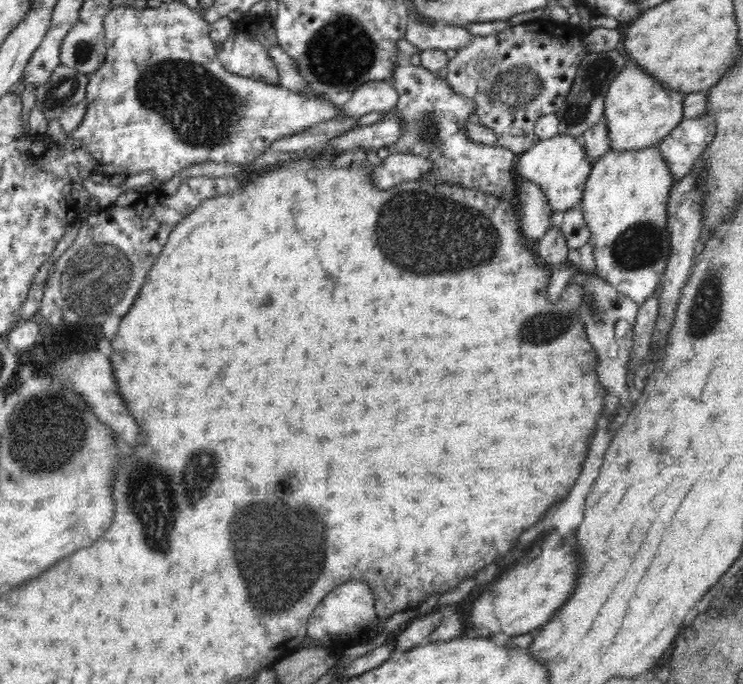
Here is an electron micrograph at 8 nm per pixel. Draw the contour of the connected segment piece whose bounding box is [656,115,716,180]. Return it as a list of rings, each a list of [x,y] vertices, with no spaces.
[[[708,115],[696,119],[682,119],[656,149],[666,161],[666,167],[674,180],[684,178],[695,167],[696,158],[714,140],[716,125]]]

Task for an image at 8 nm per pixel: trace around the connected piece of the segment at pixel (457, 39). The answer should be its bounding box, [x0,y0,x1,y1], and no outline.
[405,23,472,51]

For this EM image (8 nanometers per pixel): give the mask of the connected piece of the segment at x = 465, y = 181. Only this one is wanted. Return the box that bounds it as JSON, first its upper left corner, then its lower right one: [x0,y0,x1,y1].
[386,64,518,201]

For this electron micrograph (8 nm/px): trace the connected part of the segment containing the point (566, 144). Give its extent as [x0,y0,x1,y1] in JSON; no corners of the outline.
[515,135,592,212]

